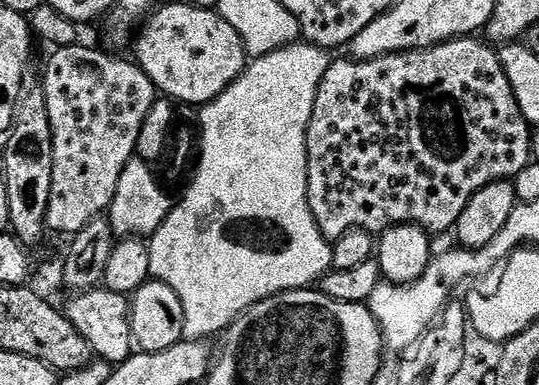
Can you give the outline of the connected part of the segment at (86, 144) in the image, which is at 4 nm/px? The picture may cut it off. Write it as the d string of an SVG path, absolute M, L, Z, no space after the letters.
M77 44L74 46L58 46L51 51L48 63L44 66L44 83L42 89L46 96L46 108L50 112L50 132L52 133L52 163L54 164L54 176L50 180L50 204L48 205L48 221L46 223L49 231L57 230L60 234L71 236L77 234L86 224L90 224L98 217L101 217L112 205L114 192L118 188L118 180L126 168L128 162L133 161L138 144L138 132L142 132L142 124L146 120L146 112L155 104L158 97L156 85L146 76L146 72L137 66L135 61L124 58L111 58L104 50L95 50L92 46Z

